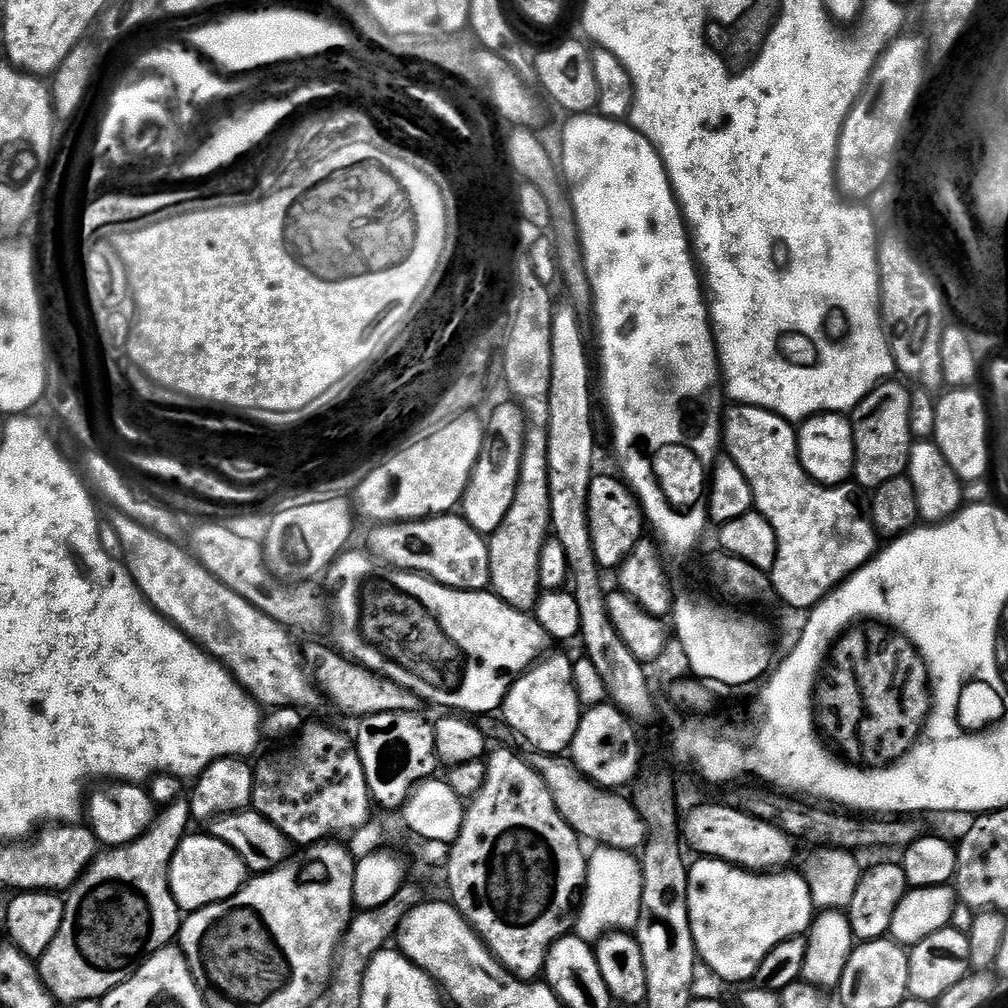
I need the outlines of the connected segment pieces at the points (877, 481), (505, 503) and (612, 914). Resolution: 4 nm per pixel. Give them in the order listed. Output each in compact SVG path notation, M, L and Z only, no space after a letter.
M885 382L873 388L860 405L852 409L850 419L854 430L854 480L867 490L882 486L882 482L890 482L890 478L898 478L908 471L908 459L914 443L910 430L910 398L912 392L909 385Z
M507 403L498 405L493 410L492 417L487 417L484 449L481 450L472 476L468 480L462 501L464 519L470 522L470 526L474 526L474 530L485 534L496 532L498 526L502 526L506 510L510 510L510 502L514 502L518 470L522 466L522 446L526 427L524 412L519 404Z
M603 846L595 851L588 856L588 882L574 929L575 935L589 942L599 942L614 932L631 933L635 929L642 914L644 885L641 861L631 851Z

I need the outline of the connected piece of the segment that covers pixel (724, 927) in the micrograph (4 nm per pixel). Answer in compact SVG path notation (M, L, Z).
M696 858L688 870L688 913L690 930L696 943L696 955L716 976L732 984L743 985L755 977L760 963L782 942L802 936L812 926L814 905L812 886L806 879L795 876L795 871L781 870L771 874L749 872L746 868L734 868L724 860Z

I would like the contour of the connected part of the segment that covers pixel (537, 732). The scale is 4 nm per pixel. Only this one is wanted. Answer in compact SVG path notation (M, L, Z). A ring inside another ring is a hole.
M548 656L532 665L523 676L519 676L512 683L512 689L508 691L508 697L505 698L502 705L504 720L529 744L530 749L537 753L544 753L548 756L557 756L567 753L576 731L580 725L582 709L580 699L574 690L574 670L572 669L573 661L567 660L564 656Z

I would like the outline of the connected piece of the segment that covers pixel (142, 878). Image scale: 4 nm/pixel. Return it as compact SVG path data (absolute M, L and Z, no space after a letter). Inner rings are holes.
M181 798L167 805L153 819L148 831L132 844L121 844L101 851L64 900L64 917L54 942L39 957L38 967L45 984L57 1001L76 1006L82 1000L99 1001L110 990L122 986L158 950L169 947L179 937L182 913L172 896L168 871L174 854L193 823L192 805Z

